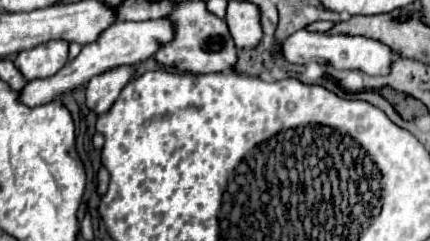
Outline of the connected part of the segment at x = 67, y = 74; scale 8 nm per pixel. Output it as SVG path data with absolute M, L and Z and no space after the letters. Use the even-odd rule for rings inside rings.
M166 18L160 20L146 20L146 22L114 22L114 26L106 28L94 42L82 46L80 54L70 60L66 66L62 66L62 70L58 70L58 74L50 76L50 78L38 78L28 82L20 92L18 92L18 100L30 108L34 106L42 106L42 104L50 104L54 100L58 100L60 96L64 96L66 92L72 92L80 86L86 86L90 82L90 78L110 72L118 66L130 66L130 64L138 64L150 56L154 56L154 52L166 44L168 40L172 40L172 22Z

